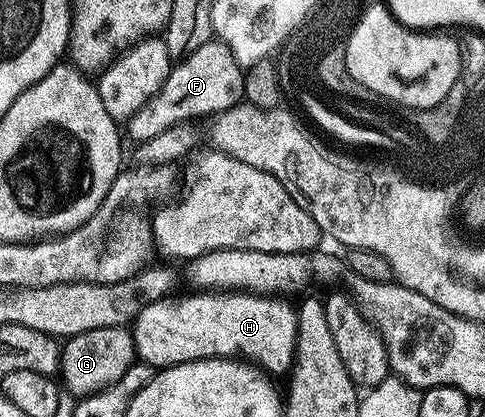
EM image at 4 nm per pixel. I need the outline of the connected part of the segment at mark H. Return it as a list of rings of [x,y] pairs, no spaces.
[[[249,293],[194,294],[198,295],[161,299],[134,318],[134,349],[141,362],[161,369],[201,359],[241,357],[271,376],[285,376],[291,370],[298,346],[298,312],[285,303],[285,298]]]

